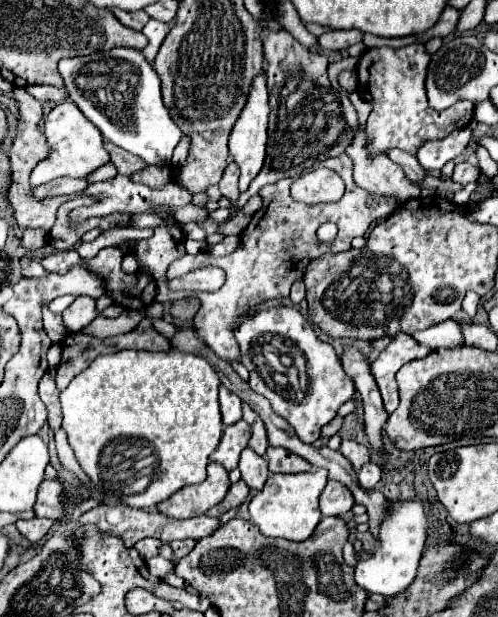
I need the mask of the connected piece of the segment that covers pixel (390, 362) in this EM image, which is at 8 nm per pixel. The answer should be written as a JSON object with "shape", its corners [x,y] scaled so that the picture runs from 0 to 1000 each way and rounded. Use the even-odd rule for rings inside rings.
{"shape":[[[817,540],[797,543],[793,553],[785,553],[761,575],[757,585],[745,588],[745,601],[753,608],[753,618],[765,630],[769,640],[769,656],[773,666],[785,673],[797,656],[801,656],[801,640],[797,640],[797,618],[793,618],[793,605],[821,585],[837,582],[837,579],[853,579],[861,575],[865,566],[853,559],[833,556]]]}

